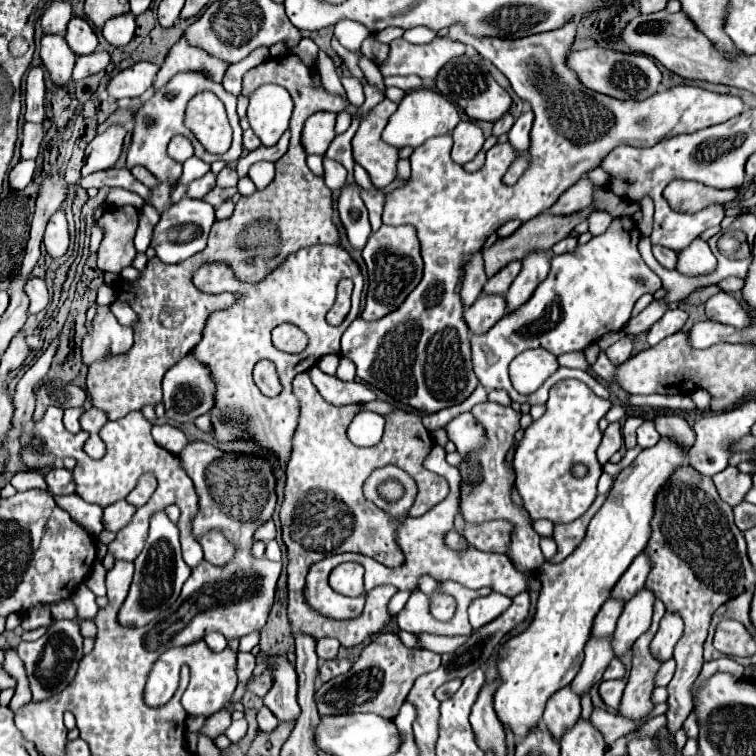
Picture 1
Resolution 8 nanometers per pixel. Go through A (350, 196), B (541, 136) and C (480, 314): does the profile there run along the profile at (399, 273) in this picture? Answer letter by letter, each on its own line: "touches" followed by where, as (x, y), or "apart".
A: touches (366, 241)
B: touches (421, 275)
C: apart

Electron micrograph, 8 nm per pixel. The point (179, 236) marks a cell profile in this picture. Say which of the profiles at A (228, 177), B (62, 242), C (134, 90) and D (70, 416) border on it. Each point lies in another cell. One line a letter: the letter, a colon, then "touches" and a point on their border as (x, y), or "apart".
A: apart
B: apart
C: apart
D: apart

